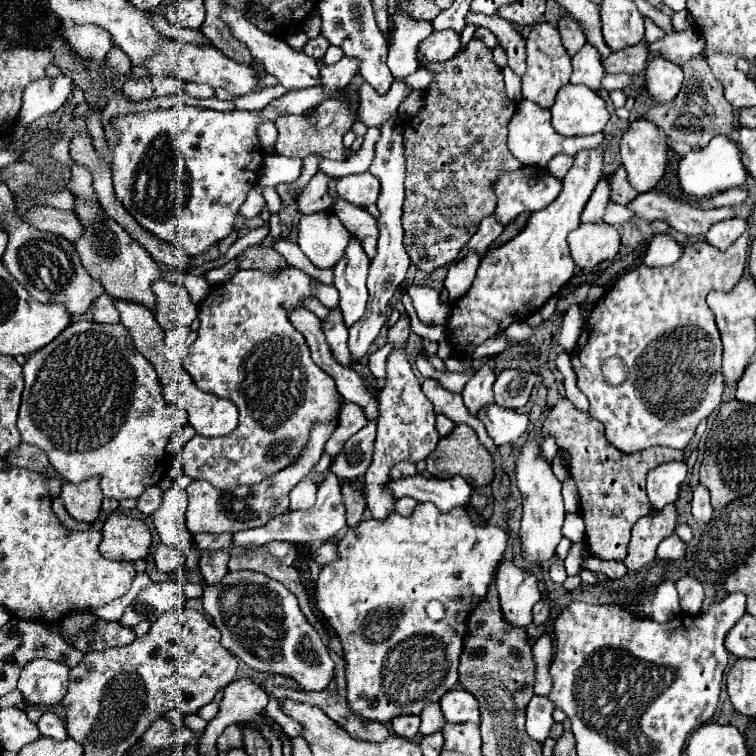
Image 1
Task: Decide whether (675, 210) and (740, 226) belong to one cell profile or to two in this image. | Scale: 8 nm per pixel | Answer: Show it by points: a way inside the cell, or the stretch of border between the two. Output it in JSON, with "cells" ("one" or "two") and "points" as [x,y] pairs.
{"cells":"two","points":[[703,239],[708,229],[714,223],[727,221],[735,216]]}

